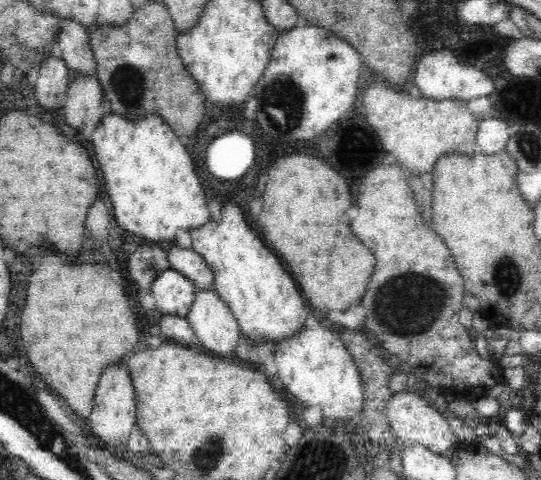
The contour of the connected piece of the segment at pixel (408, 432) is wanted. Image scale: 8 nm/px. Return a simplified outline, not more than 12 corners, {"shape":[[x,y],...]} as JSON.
{"shape":[[407,390],[386,405],[404,446],[449,455],[457,443],[448,418]]}

